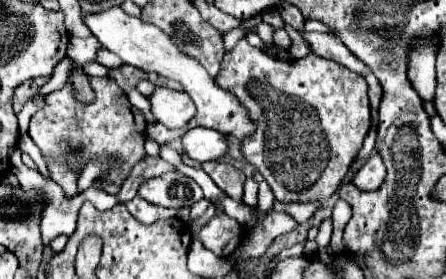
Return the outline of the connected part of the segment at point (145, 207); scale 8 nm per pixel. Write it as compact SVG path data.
M136 196L136 198L128 200L128 202L122 202L122 204L124 204L124 206L128 208L128 212L130 212L138 222L142 222L142 224L152 224L152 222L156 222L156 220L160 220L160 218L174 218L174 216L180 214L178 208L162 208L162 206L156 206L156 204L146 202L146 200L140 198L140 196Z

